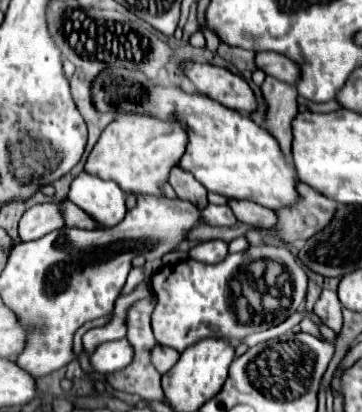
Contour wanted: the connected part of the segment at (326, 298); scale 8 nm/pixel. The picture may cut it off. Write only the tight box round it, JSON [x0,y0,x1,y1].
[314,290,342,336]

